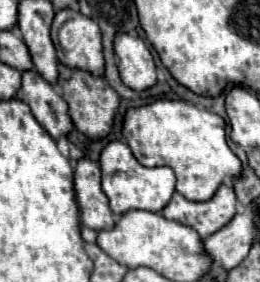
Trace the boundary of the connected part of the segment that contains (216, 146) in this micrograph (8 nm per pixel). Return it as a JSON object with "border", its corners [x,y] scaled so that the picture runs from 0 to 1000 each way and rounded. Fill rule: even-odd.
{"border":[[[596,355],[535,383],[496,383],[473,411],[473,482],[550,589],[665,596],[681,681],[750,716],[804,709],[858,631],[927,617],[927,574],[865,496],[858,418],[712,355]]]}

